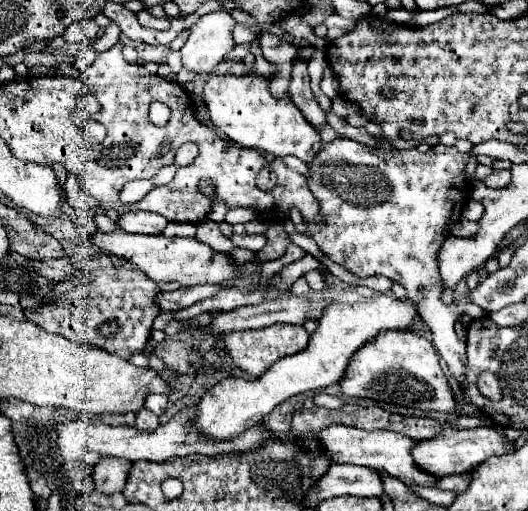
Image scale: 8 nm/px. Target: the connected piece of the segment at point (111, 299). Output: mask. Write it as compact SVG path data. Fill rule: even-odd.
M105 268L105 270L91 270L91 272L75 272L75 276L73 276L73 280L67 280L67 282L59 282L57 284L57 304L49 304L49 308L41 308L41 312L25 312L27 314L27 320L31 320L31 322L35 322L35 324L39 324L45 332L53 332L53 334L61 334L61 336L65 336L65 338L69 338L69 340L73 342L79 342L79 334L81 332L85 332L85 328L89 326L89 324L103 324L103 322L119 322L119 324L133 324L133 320L137 320L137 310L143 310L143 312L149 312L153 306L157 308L157 315L160 312L160 308L157 306L155 302L155 298L162 294L158 284L155 284L153 280L149 280L141 270L125 270L125 268Z

